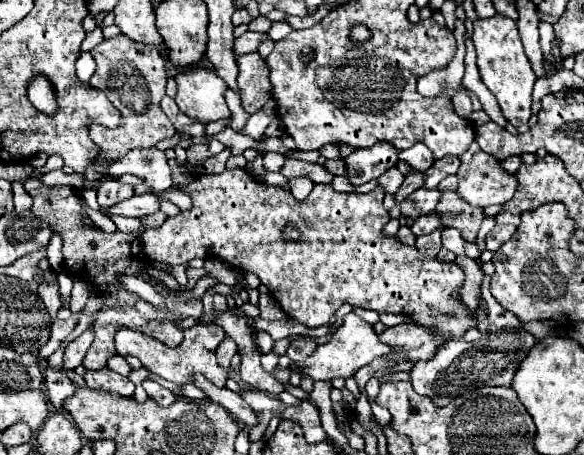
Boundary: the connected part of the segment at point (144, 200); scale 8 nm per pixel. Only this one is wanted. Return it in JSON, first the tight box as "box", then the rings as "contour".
{"box":[108,194,160,218],"contour":[[[136,194],[134,198],[128,198],[126,202],[120,202],[118,206],[108,208],[110,214],[120,214],[126,218],[144,218],[158,210],[160,210],[160,200],[154,194]]]}

